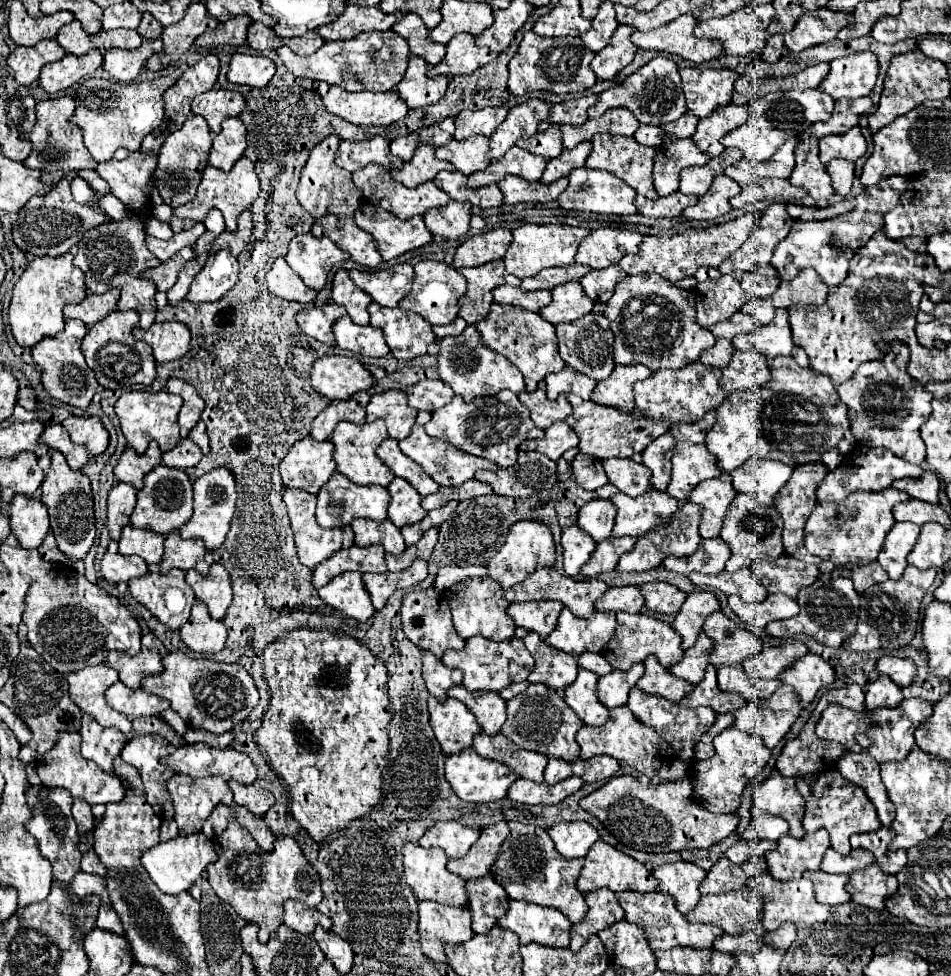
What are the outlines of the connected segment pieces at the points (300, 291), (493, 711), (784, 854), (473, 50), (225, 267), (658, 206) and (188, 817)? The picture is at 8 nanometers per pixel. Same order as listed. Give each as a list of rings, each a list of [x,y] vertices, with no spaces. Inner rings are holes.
[[[284,257],[274,259],[272,269],[266,273],[266,281],[270,293],[288,301],[312,303],[318,295],[316,289],[308,289],[308,285],[304,285],[304,281],[286,265]]]
[[[458,685],[452,687],[448,695],[468,705],[468,709],[476,715],[482,731],[488,735],[496,735],[506,721],[506,701],[498,693],[488,693],[488,691],[470,693],[462,685]]]
[[[818,829],[816,833],[808,833],[802,839],[794,839],[784,835],[778,839],[778,847],[766,853],[768,873],[774,879],[788,881],[800,879],[806,869],[818,871],[824,851],[828,849],[828,831]]]
[[[458,33],[448,43],[448,53],[440,65],[428,67],[428,75],[470,75],[478,67],[494,61],[498,57],[496,51],[488,47],[478,47],[476,39],[470,33]]]
[[[220,249],[216,255],[208,257],[204,269],[194,277],[186,299],[192,303],[218,301],[236,285],[236,281],[238,259],[228,249]]]
[[[674,191],[672,195],[658,197],[656,201],[650,201],[646,197],[636,195],[634,205],[636,205],[638,213],[648,215],[648,217],[678,217],[678,215],[682,215],[682,211],[688,205],[696,205],[696,201],[698,201],[698,197]]]
[[[174,775],[166,781],[174,803],[174,819],[182,835],[194,835],[202,831],[202,823],[210,817],[218,803],[232,805],[232,791],[224,777],[190,779],[186,775]]]

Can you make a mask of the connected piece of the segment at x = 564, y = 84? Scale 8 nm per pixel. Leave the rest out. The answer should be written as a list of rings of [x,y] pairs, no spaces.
[[[526,31],[524,39],[508,63],[510,79],[508,91],[512,95],[524,95],[528,91],[552,91],[572,93],[586,91],[596,83],[596,75],[590,69],[594,51],[588,51],[580,37],[540,37],[534,31]]]

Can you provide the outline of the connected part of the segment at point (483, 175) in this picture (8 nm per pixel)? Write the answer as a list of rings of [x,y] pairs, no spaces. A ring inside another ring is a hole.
[[[512,147],[506,151],[506,155],[500,161],[492,163],[488,169],[472,173],[468,177],[468,185],[472,189],[478,189],[478,187],[484,187],[490,183],[498,183],[506,175],[522,175],[526,181],[540,181],[544,167],[546,167],[544,157],[536,157],[528,151]]]

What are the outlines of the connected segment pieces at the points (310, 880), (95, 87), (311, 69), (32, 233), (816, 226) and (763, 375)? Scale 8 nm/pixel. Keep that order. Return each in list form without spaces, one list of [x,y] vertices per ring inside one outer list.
[[[230,823],[228,829],[214,839],[214,849],[218,853],[218,861],[206,867],[208,881],[214,893],[230,903],[234,911],[244,917],[248,923],[260,925],[258,939],[262,943],[282,925],[282,905],[288,899],[298,899],[308,907],[316,907],[322,901],[322,889],[318,873],[306,861],[304,853],[298,849],[298,843],[292,837],[276,837],[274,849],[264,853],[254,843],[254,839],[236,823]]]
[[[174,69],[166,77],[158,77],[152,81],[140,83],[118,83],[108,79],[86,79],[76,89],[76,113],[72,115],[72,123],[82,129],[84,145],[90,155],[98,161],[110,161],[114,151],[126,147],[128,151],[138,151],[142,139],[154,131],[164,117],[164,101],[162,95],[170,89],[182,75],[182,69]]]
[[[368,31],[346,41],[326,41],[308,57],[300,57],[284,45],[278,49],[278,57],[296,77],[326,81],[328,85],[340,85],[346,91],[392,91],[404,77],[410,49],[394,31]]]
[[[72,171],[70,175],[66,175],[56,187],[52,187],[44,197],[32,197],[16,215],[14,215],[14,223],[12,223],[12,235],[14,235],[14,243],[24,251],[24,253],[32,253],[32,255],[50,255],[50,257],[58,257],[66,251],[70,251],[72,247],[76,247],[82,239],[82,235],[92,229],[98,227],[100,223],[110,223],[112,219],[100,211],[94,211],[88,205],[80,205],[72,199],[70,195],[70,183],[72,179],[78,175],[78,171]]]
[[[896,175],[880,187],[864,189],[856,197],[856,207],[850,213],[824,221],[794,221],[788,237],[776,245],[772,265],[782,279],[792,279],[798,271],[812,267],[828,287],[838,287],[848,275],[848,261],[852,259],[856,249],[868,243],[874,231],[882,227],[882,215],[898,203],[898,197],[904,193],[904,189],[908,189],[908,183],[910,177]]]
[[[734,351],[728,367],[708,367],[700,361],[694,361],[692,365],[686,365],[684,369],[670,371],[670,369],[658,369],[648,379],[638,381],[634,385],[636,395],[636,411],[644,411],[644,415],[652,419],[670,419],[672,423],[684,421],[694,423],[704,417],[706,411],[716,409],[724,397],[730,397],[732,393],[744,391],[744,389],[758,389],[770,379],[768,363],[758,353],[744,353]]]

